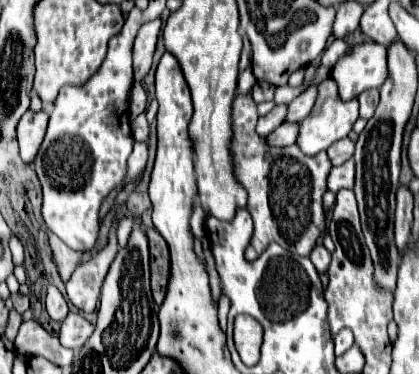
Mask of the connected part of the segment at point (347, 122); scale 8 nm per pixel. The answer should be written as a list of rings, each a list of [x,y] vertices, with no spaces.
[[[330,78],[322,80],[318,86],[318,96],[316,96],[316,104],[312,108],[312,112],[308,114],[308,118],[304,118],[304,122],[300,122],[300,130],[298,130],[298,138],[296,138],[296,146],[310,156],[316,156],[318,152],[326,150],[332,142],[342,140],[348,136],[348,132],[352,130],[354,122],[358,120],[358,102],[356,100],[348,100],[342,102],[338,98],[338,88],[336,84],[330,82]]]

